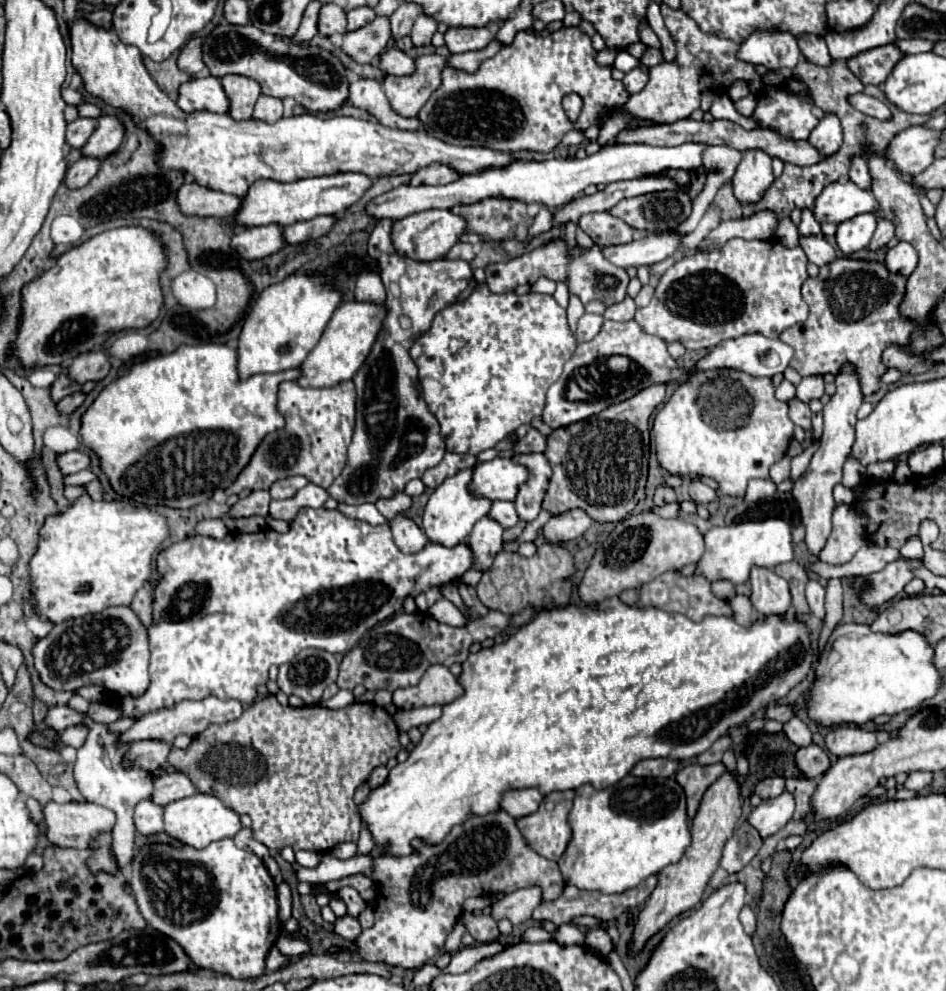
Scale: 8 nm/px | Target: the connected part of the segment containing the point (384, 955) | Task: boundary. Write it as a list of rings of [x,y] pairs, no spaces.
[[[505,810],[469,816],[463,824],[453,826],[443,842],[427,844],[415,838],[411,848],[413,852],[407,856],[355,854],[353,858],[341,860],[333,854],[325,854],[315,868],[293,864],[295,876],[301,882],[315,884],[343,878],[343,874],[365,874],[379,884],[373,906],[375,924],[363,930],[353,942],[359,958],[367,962],[421,968],[435,960],[461,914],[463,900],[469,896],[489,896],[495,892],[509,894],[529,884],[537,884],[543,888],[543,900],[555,900],[565,886],[557,862],[535,854],[525,844],[515,818]]]

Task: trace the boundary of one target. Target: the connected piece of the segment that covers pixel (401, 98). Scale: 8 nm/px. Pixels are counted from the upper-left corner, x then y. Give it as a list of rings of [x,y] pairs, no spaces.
[[[429,54],[417,58],[417,70],[413,76],[383,76],[385,96],[391,106],[403,116],[417,116],[429,96],[439,88],[441,72],[447,68],[449,56]]]

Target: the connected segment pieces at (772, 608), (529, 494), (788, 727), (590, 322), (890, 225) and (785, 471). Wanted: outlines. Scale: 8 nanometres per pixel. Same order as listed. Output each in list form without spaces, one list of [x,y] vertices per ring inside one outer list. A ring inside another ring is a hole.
[[[753,566],[751,576],[749,576],[749,584],[751,584],[749,598],[753,602],[753,608],[759,614],[763,614],[763,616],[785,614],[789,610],[791,594],[789,594],[787,580],[777,576],[773,570]]]
[[[544,453],[515,456],[515,460],[525,460],[525,466],[531,470],[531,476],[525,484],[521,484],[519,494],[515,498],[515,508],[521,520],[535,520],[541,512],[541,504],[547,492],[547,484],[551,478],[551,466]]]
[[[793,716],[789,722],[785,722],[785,728],[783,728],[783,730],[785,730],[787,738],[789,738],[795,746],[799,746],[799,748],[813,744],[809,726],[807,726],[805,722],[801,722],[797,716]]]
[[[583,314],[583,316],[579,318],[577,332],[575,332],[577,340],[579,340],[579,342],[589,342],[589,340],[593,340],[593,338],[599,334],[601,324],[603,324],[603,316],[601,316],[601,314]]]
[[[881,218],[877,224],[877,230],[869,242],[869,248],[877,250],[877,248],[885,246],[893,236],[895,236],[895,222],[891,222],[889,218]]]
[[[785,456],[781,462],[777,462],[777,464],[771,468],[771,474],[773,474],[773,482],[775,482],[775,484],[783,482],[785,478],[789,478],[789,464],[791,464],[791,458]]]

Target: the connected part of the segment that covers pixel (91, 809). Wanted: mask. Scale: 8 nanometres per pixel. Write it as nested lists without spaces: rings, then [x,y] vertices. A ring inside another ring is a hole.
[[[49,802],[43,806],[47,838],[63,848],[89,848],[103,832],[115,826],[115,812],[91,802]]]

